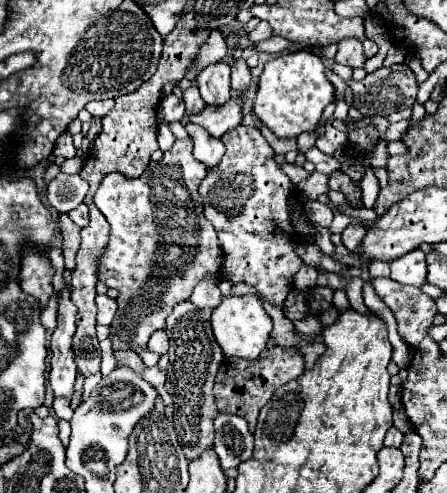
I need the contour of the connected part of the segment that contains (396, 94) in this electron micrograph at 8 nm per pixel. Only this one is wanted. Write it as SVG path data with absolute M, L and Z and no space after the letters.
M401 63L401 65L393 65L393 67L381 67L375 73L369 73L361 81L349 81L349 89L351 89L351 95L353 95L353 105L363 115L387 117L395 111L403 111L403 109L411 107L417 99L419 85L417 85L413 71L405 63Z

